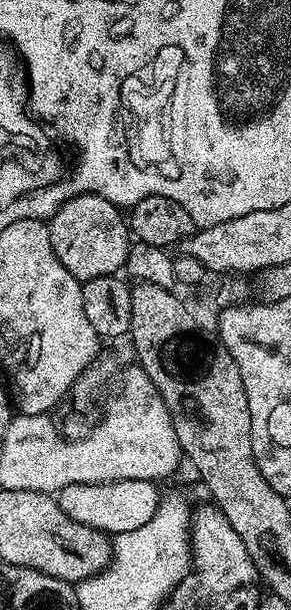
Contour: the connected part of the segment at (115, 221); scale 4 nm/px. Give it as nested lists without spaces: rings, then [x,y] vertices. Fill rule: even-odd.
[[[79,194],[66,200],[47,223],[54,256],[82,284],[98,276],[116,276],[125,269],[130,227],[121,207],[97,194]]]

